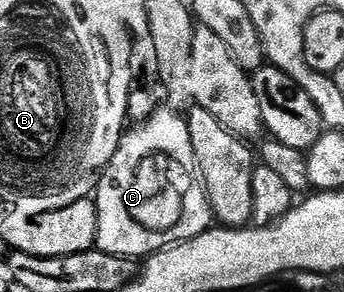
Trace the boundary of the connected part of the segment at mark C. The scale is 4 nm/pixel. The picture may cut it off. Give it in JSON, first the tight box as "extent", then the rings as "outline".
{"extent":[95,108,214,260],"outline":[[[158,108],[145,122],[136,123],[132,127],[134,130],[126,129],[121,135],[118,144],[121,154],[115,152],[117,158],[111,156],[101,172],[95,191],[99,216],[96,249],[120,258],[141,260],[159,250],[167,250],[178,242],[191,240],[214,225],[213,205],[197,172],[189,124],[182,115],[180,118],[177,114],[180,113],[173,108]]]}

